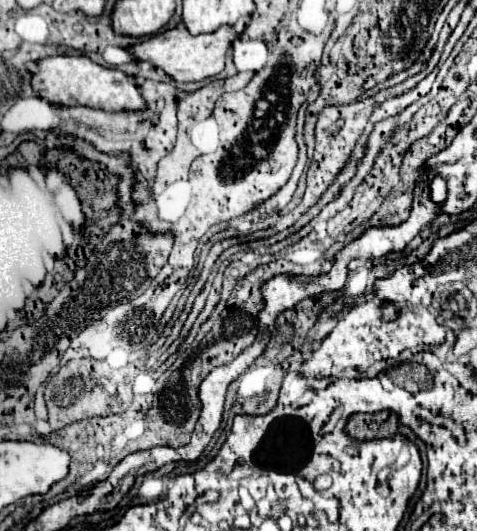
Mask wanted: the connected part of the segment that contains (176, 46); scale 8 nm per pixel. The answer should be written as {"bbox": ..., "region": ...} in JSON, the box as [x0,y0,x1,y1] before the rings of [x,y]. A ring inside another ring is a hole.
{"bbox":[127,24,237,82],"region":[[[179,24],[175,28],[149,36],[147,40],[143,40],[139,44],[133,44],[127,50],[137,60],[149,62],[149,64],[165,70],[175,82],[201,82],[205,78],[217,76],[223,70],[225,50],[227,50],[227,46],[231,46],[231,42],[235,38],[237,38],[237,34],[233,34],[233,32],[229,32],[229,38],[227,38],[227,26],[221,26],[219,30],[209,32],[209,34],[193,36],[193,34],[189,34],[189,30],[183,24]]]}

